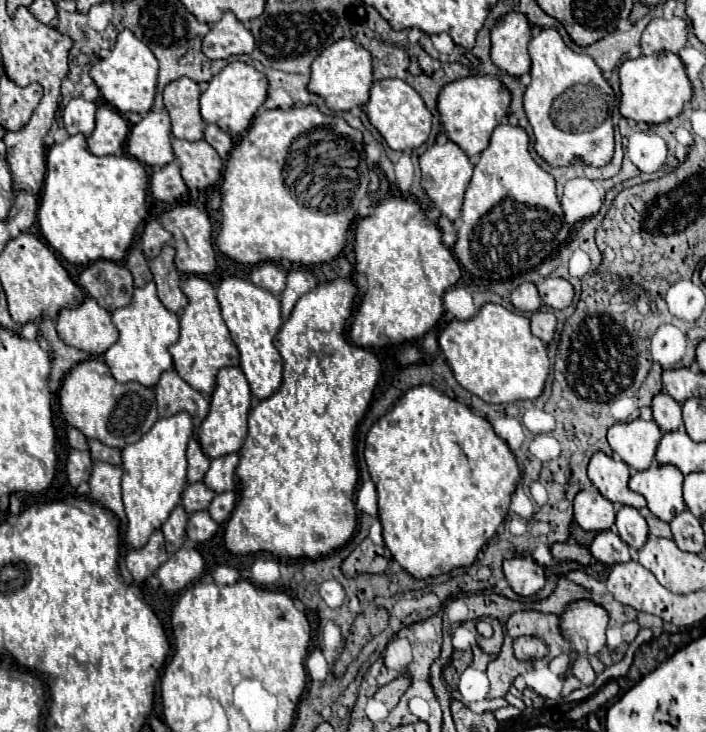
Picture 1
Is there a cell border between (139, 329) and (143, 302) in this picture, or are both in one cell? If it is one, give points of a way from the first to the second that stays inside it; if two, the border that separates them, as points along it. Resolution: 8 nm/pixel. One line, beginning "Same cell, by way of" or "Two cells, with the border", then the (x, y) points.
Same cell, by way of (139, 319)

